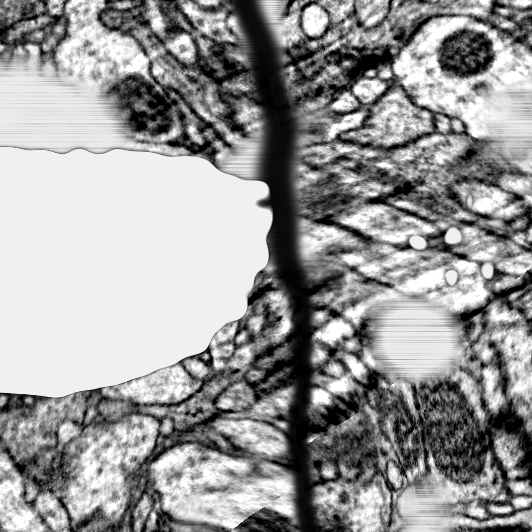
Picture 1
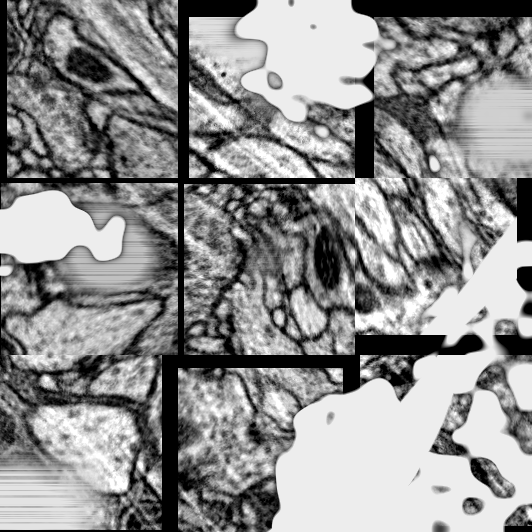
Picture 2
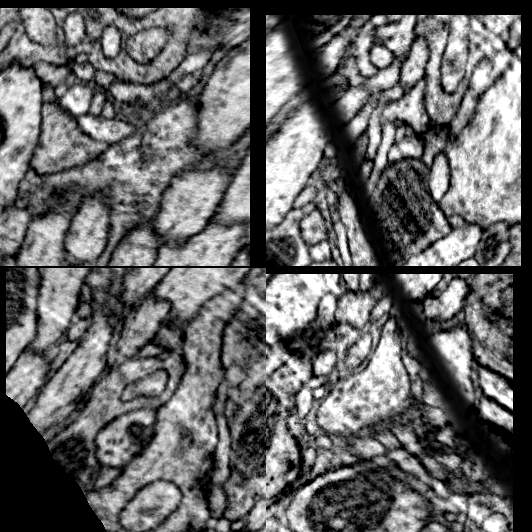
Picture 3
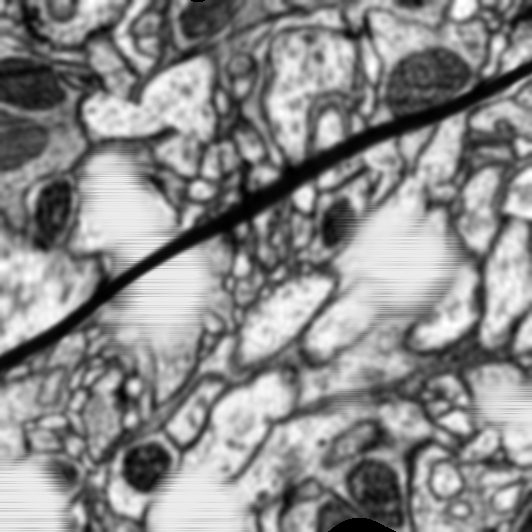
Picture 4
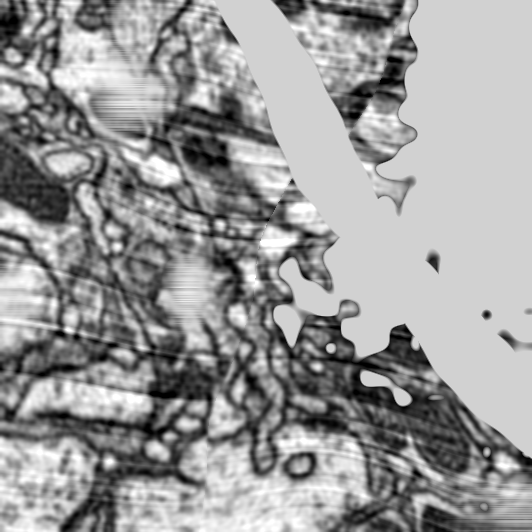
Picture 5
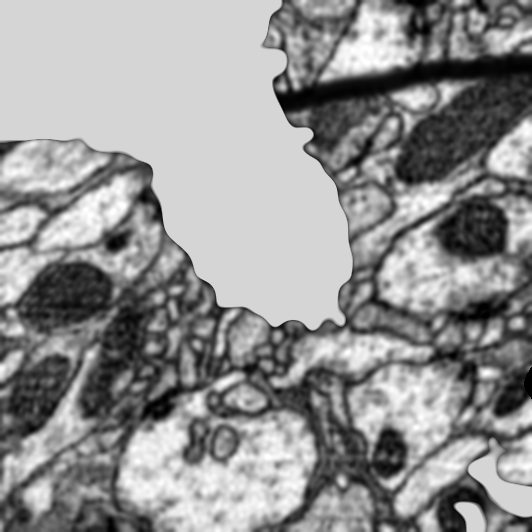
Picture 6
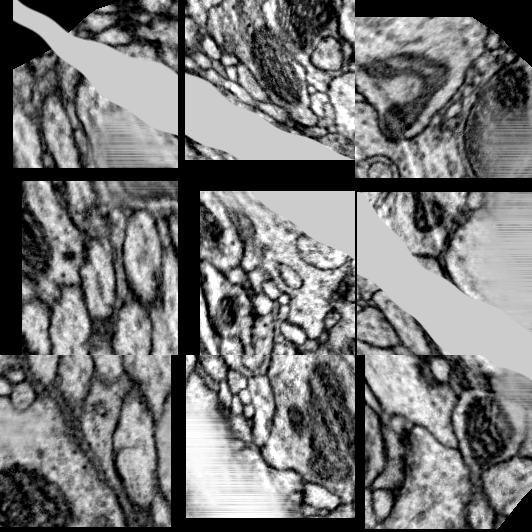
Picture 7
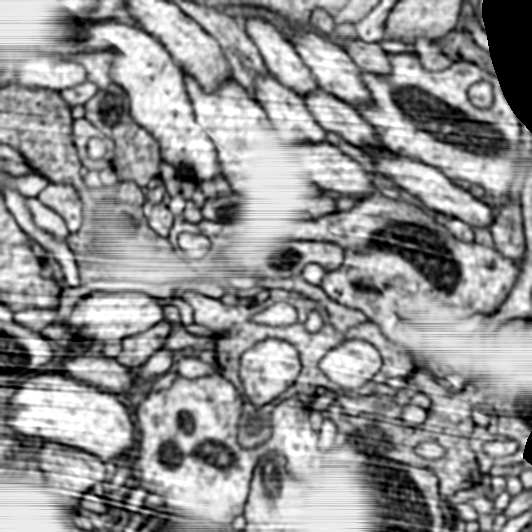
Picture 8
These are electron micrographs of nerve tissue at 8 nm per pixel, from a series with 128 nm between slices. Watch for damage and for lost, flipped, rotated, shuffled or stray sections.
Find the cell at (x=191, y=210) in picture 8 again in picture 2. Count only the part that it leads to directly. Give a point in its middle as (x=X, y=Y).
(x=259, y=207)

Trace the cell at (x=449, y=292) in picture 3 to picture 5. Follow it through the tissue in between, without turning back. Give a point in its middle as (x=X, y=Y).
(x=34, y=490)

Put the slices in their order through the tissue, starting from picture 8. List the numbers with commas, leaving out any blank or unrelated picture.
8, 7, 2, 4, 3, 1, 5, 6

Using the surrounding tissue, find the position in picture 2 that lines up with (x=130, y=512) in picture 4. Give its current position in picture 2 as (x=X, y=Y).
(x=66, y=16)

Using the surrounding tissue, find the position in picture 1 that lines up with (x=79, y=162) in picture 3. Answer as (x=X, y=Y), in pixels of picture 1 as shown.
(x=394, y=133)

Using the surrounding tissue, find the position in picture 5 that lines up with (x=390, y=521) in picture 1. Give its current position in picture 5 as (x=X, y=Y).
(x=362, y=488)

